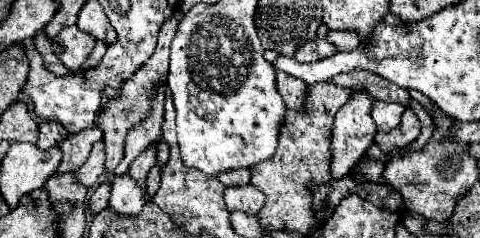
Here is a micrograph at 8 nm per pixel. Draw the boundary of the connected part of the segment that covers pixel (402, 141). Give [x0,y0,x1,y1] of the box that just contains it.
[374,107,420,155]

